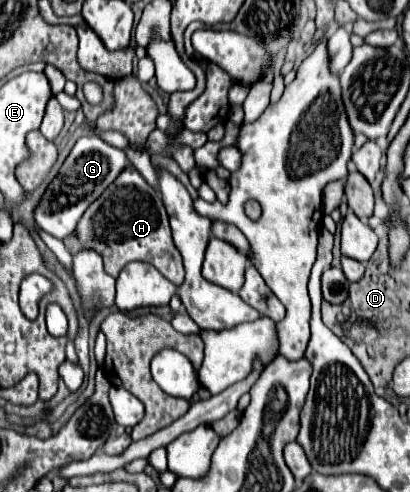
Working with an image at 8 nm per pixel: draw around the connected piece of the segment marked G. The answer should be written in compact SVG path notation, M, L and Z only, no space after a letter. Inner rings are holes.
M97 135L81 137L71 149L69 157L65 159L57 179L53 179L53 183L47 187L41 205L35 209L37 225L49 235L57 239L65 239L75 231L81 213L85 213L85 209L115 181L115 177L127 165L129 165L129 159L125 151L105 143Z

